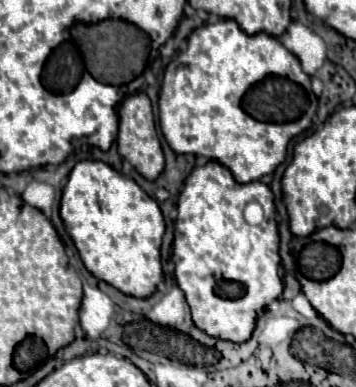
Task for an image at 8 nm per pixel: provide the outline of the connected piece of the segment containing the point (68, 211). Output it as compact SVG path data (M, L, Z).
M81 160L71 170L63 194L61 194L61 208L59 216L65 224L67 234L73 238L73 244L85 264L85 268L99 280L115 286L127 296L147 298L155 292L155 286L163 280L161 272L161 238L165 232L165 222L161 210L153 198L149 198L133 178L123 176L109 164L101 160Z

